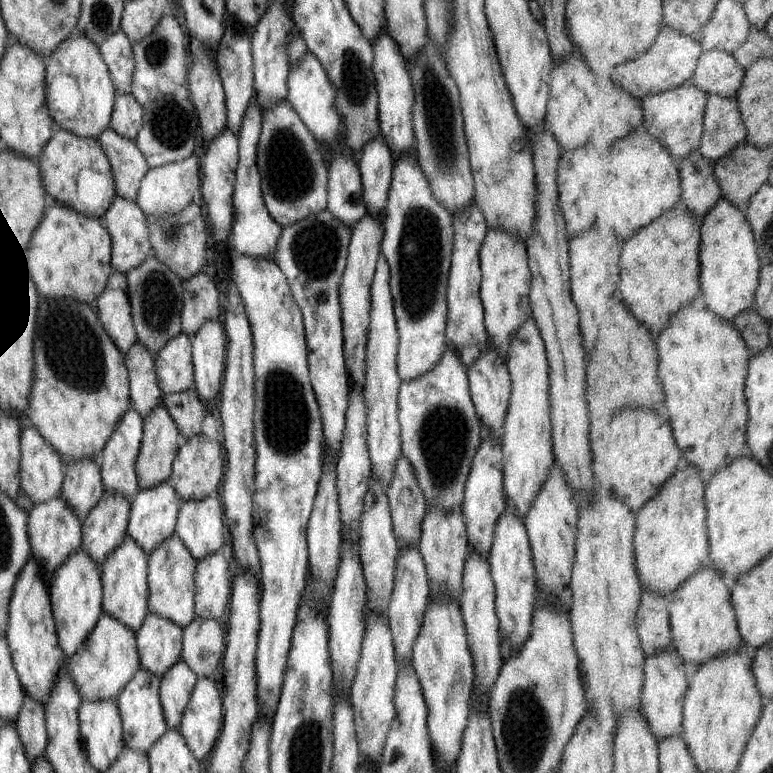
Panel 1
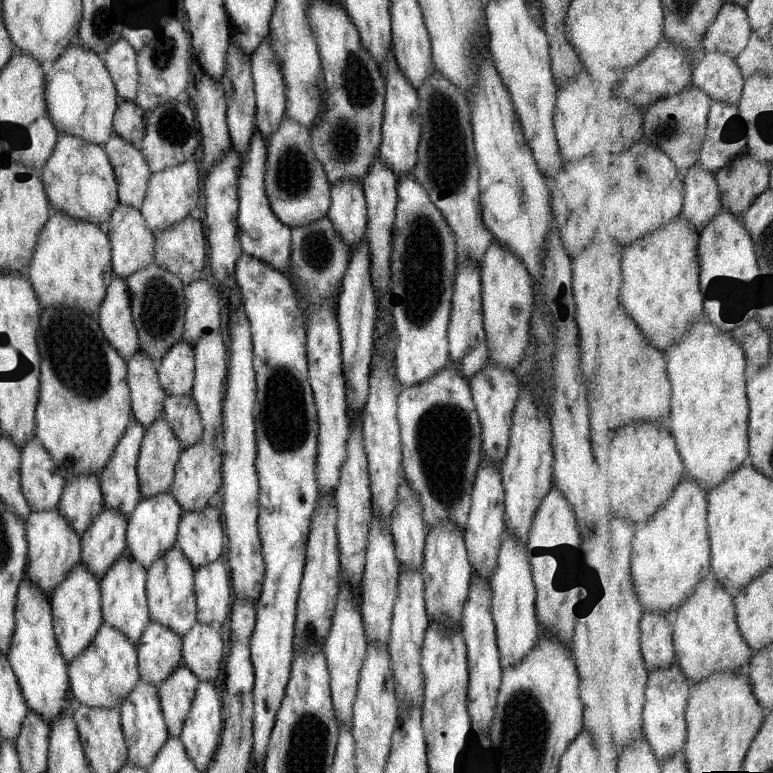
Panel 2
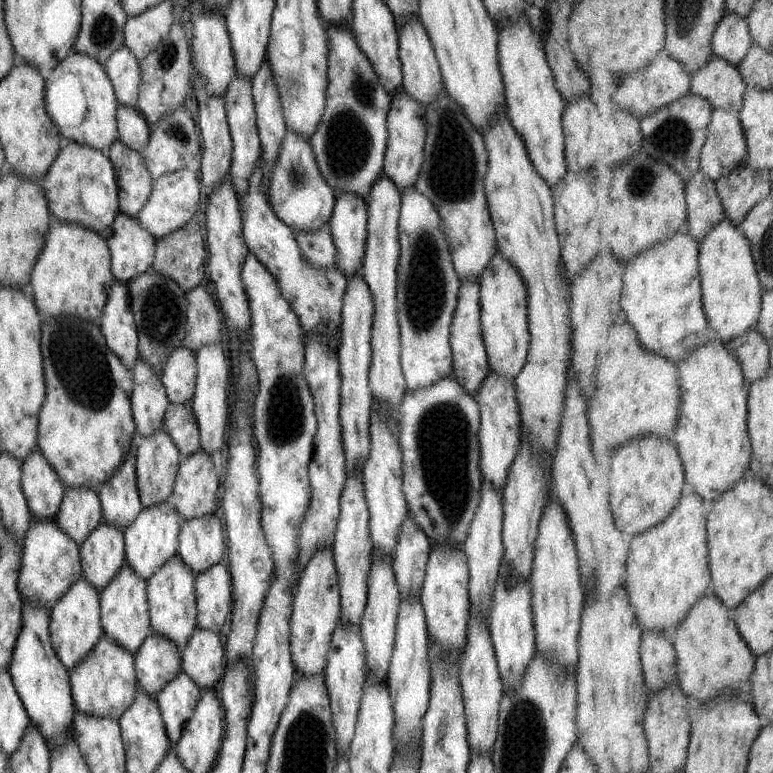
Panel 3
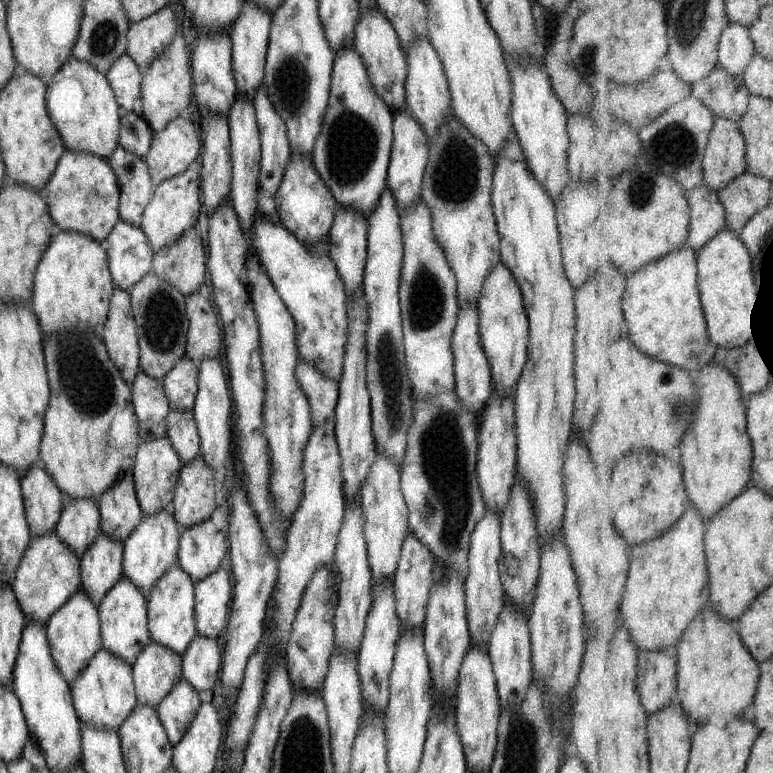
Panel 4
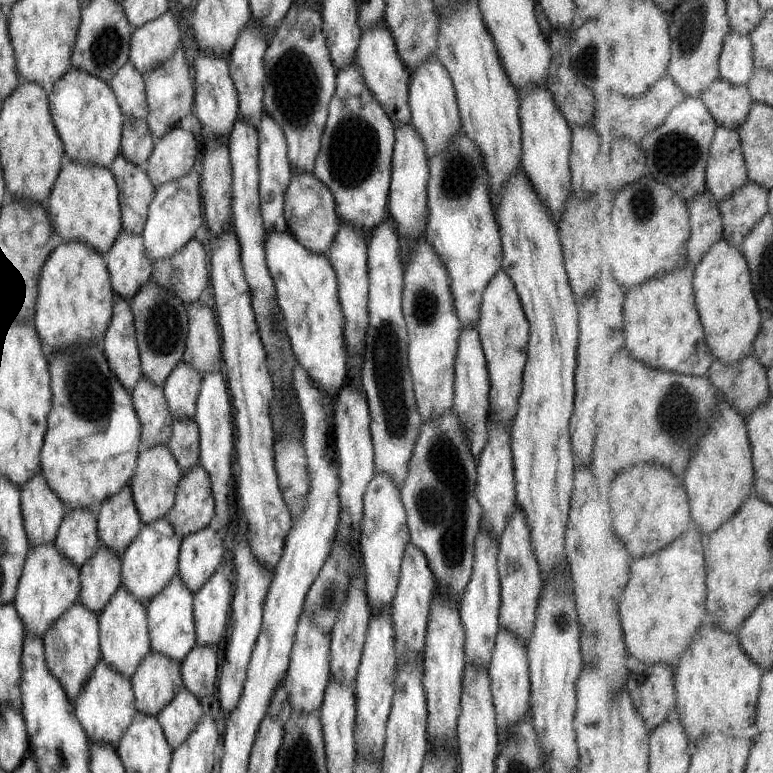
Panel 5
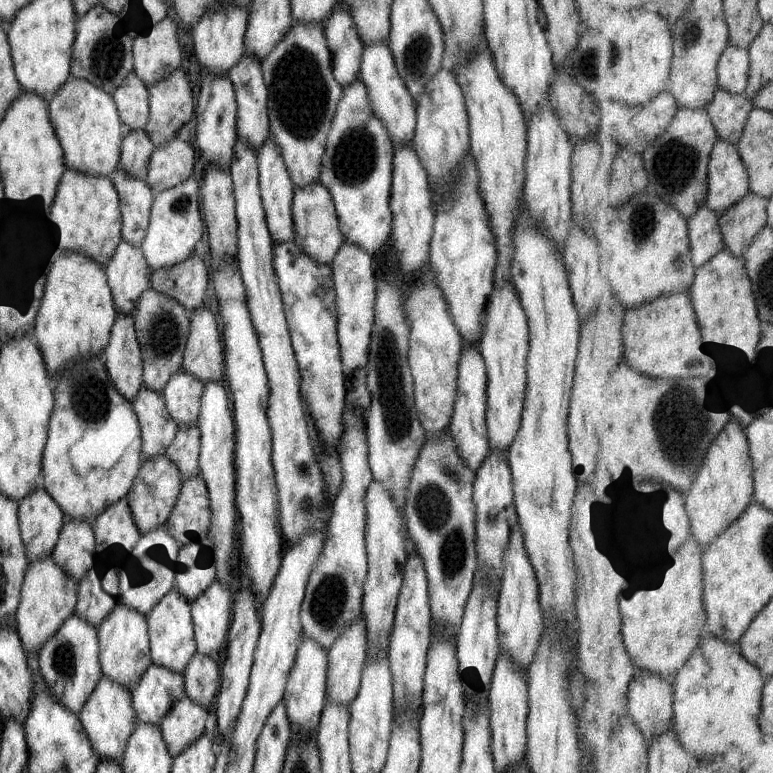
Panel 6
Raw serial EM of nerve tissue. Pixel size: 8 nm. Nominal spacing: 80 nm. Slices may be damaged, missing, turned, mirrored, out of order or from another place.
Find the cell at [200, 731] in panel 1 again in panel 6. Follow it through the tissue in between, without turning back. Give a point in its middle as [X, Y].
[191, 772]

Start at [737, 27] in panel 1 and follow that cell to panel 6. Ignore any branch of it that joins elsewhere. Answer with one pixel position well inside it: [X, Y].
[735, 64]

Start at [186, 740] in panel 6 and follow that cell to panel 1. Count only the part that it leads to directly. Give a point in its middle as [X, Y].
[176, 686]

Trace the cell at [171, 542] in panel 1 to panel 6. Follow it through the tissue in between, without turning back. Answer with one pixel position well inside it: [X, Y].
[172, 643]

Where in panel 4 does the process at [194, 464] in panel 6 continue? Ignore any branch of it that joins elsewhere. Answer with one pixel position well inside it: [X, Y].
[181, 430]

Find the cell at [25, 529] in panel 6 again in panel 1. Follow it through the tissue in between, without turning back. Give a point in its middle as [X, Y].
[41, 469]

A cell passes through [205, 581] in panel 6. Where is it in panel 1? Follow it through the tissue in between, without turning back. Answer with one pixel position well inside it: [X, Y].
[199, 524]

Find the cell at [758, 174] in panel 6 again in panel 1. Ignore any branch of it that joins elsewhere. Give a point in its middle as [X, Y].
[771, 87]

